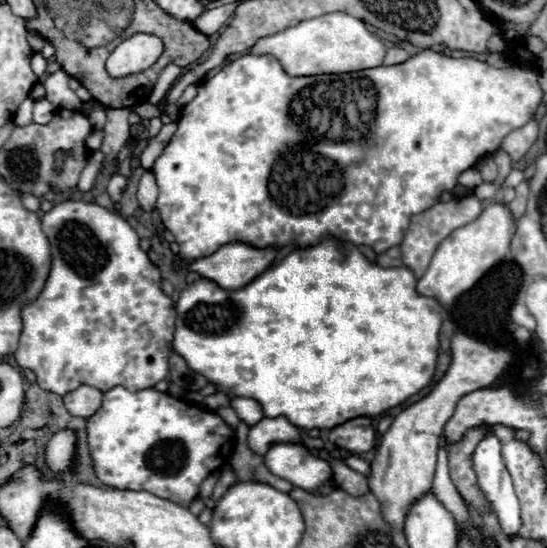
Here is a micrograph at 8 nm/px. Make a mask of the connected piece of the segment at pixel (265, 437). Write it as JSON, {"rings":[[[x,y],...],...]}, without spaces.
{"rings":[[[263,418],[259,424],[251,426],[249,430],[249,446],[257,454],[265,454],[273,444],[303,444],[301,430],[293,426],[287,418]]]}

